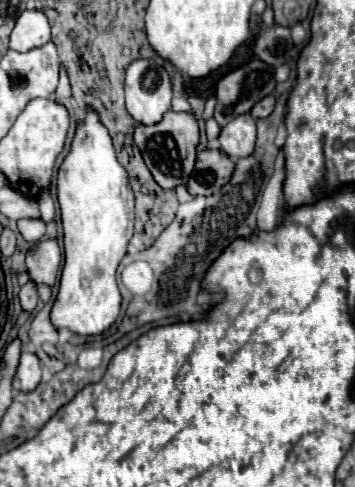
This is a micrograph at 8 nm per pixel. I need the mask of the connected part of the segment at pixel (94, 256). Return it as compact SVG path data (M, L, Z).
M87 112L79 124L71 152L59 168L57 196L63 216L65 230L65 266L59 280L59 294L51 308L51 324L61 330L67 328L79 336L99 336L113 326L121 310L121 294L117 288L117 266L127 254L127 244L133 236L133 192L129 188L129 178L125 168L117 162L111 136L107 128L99 122L95 112Z

